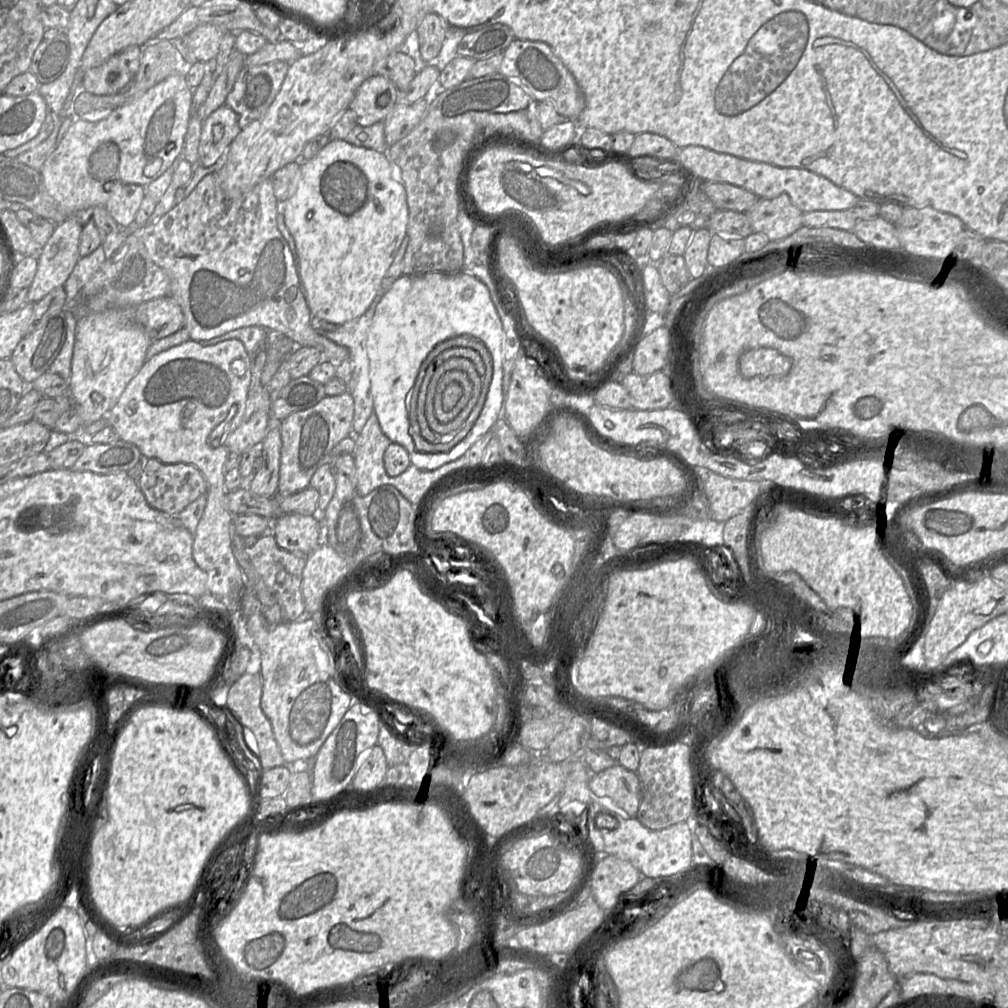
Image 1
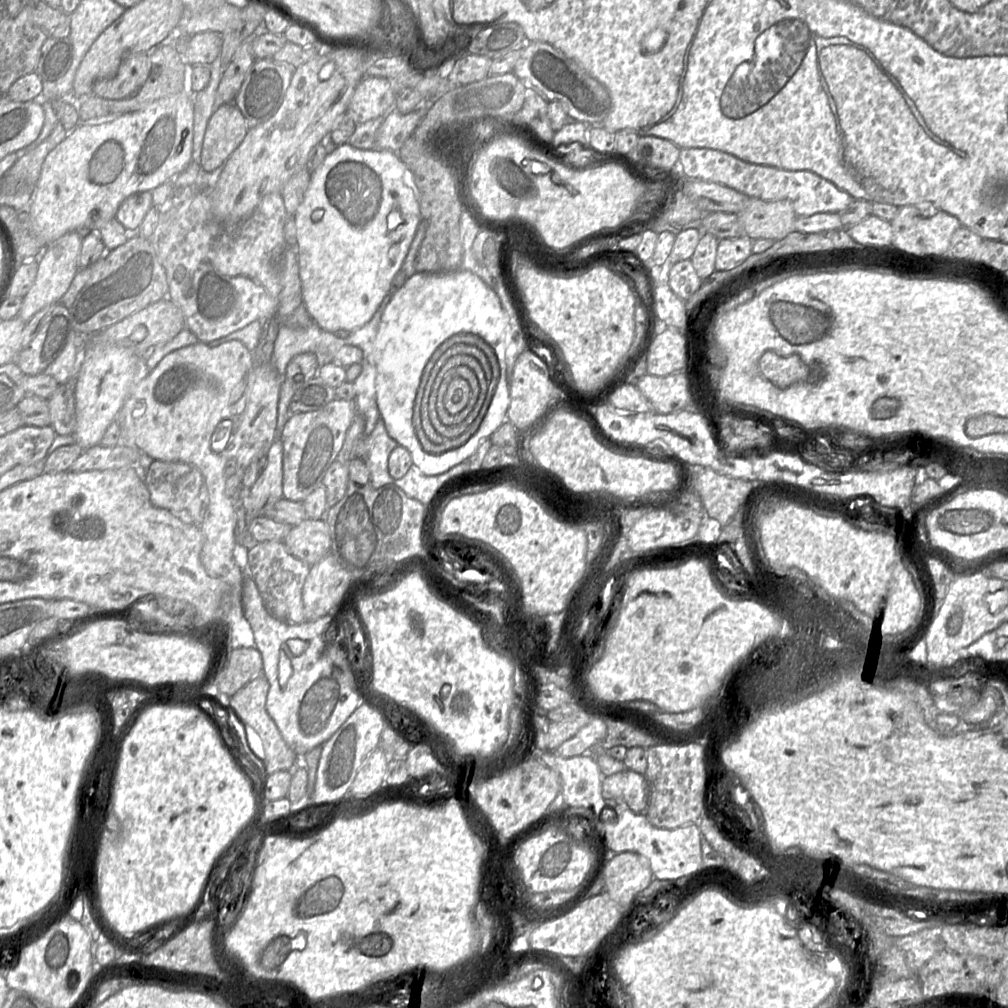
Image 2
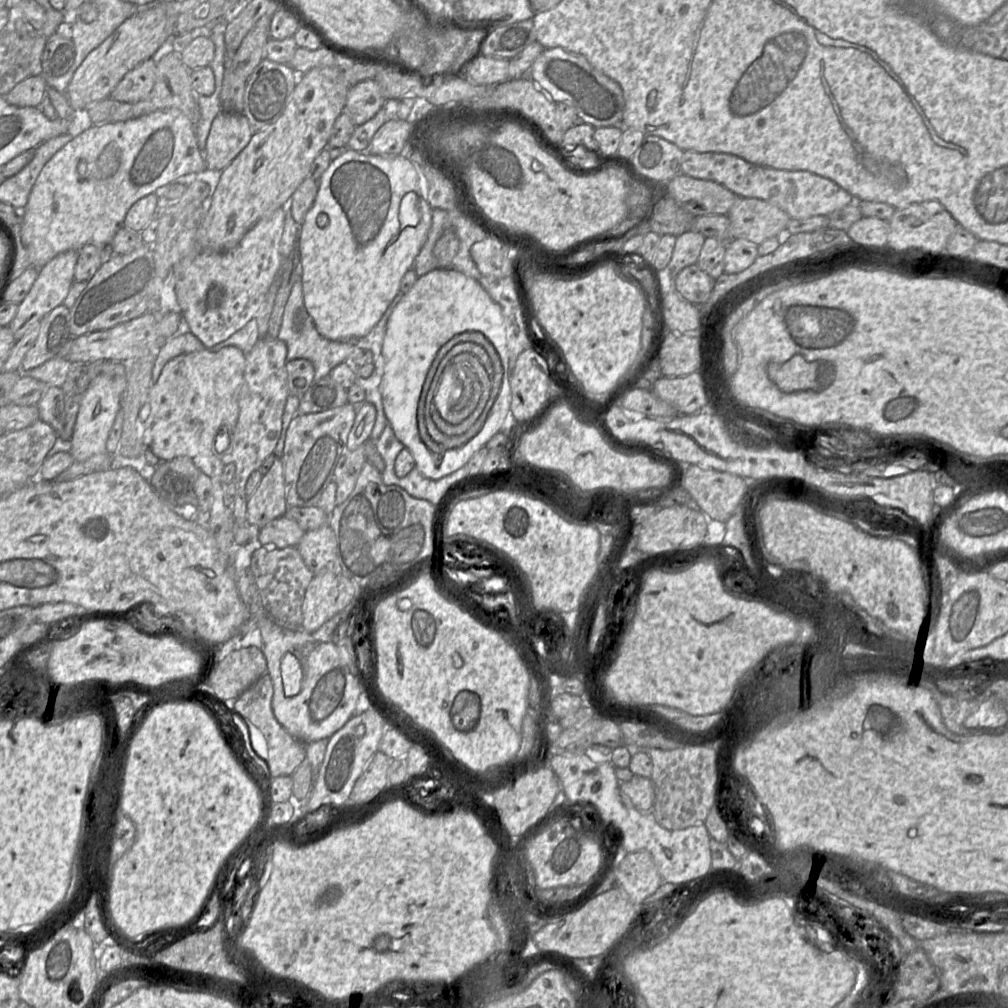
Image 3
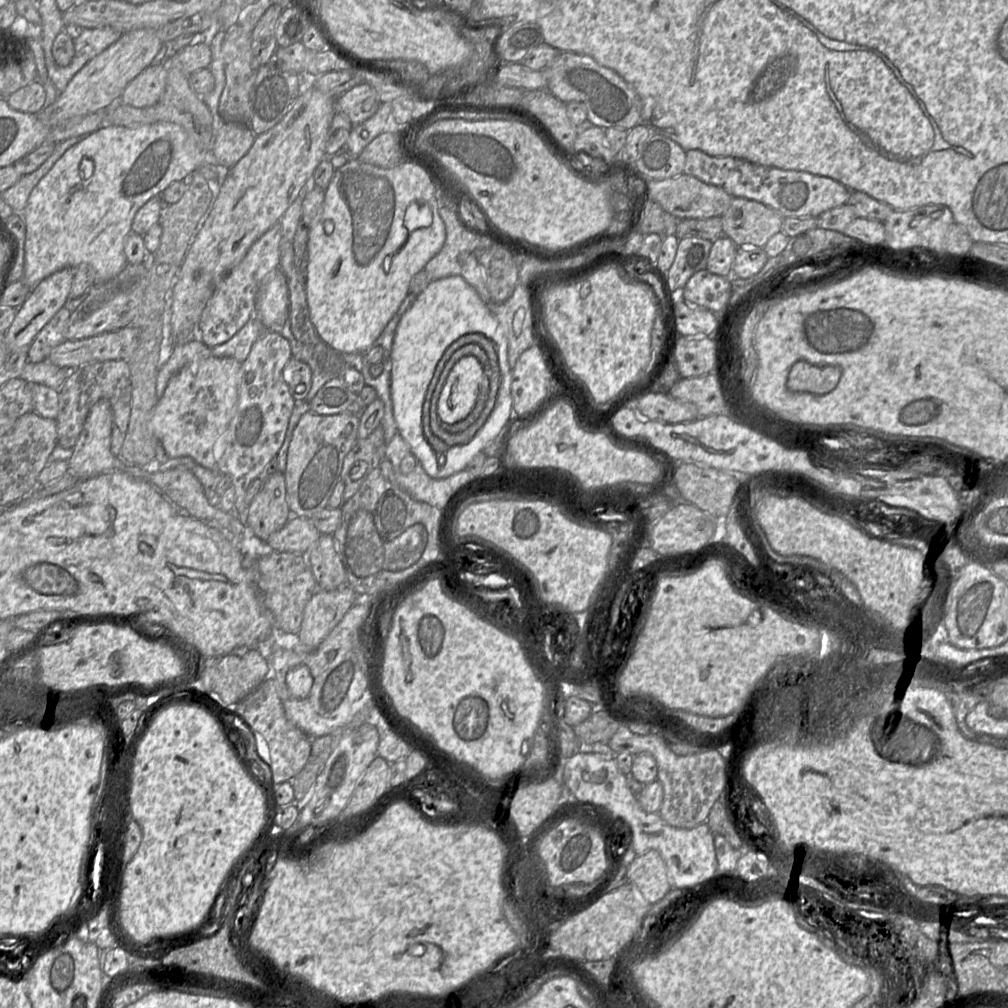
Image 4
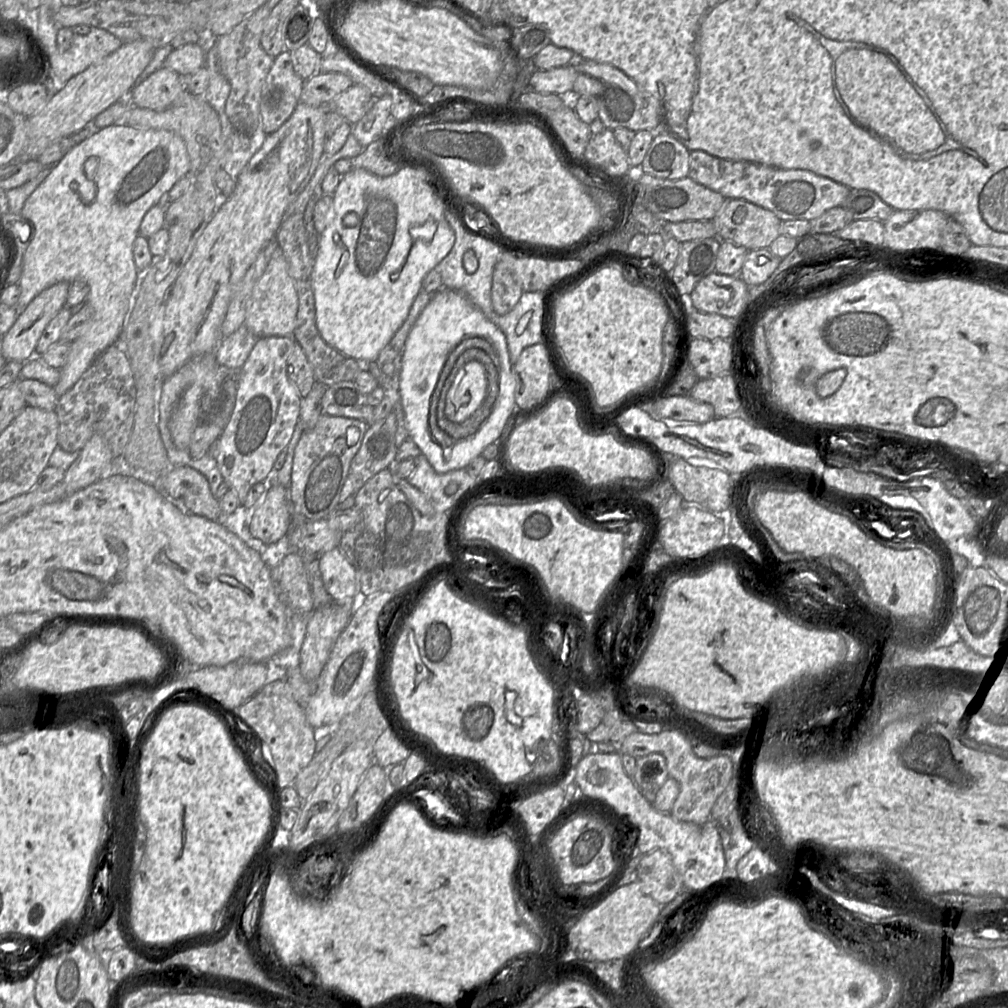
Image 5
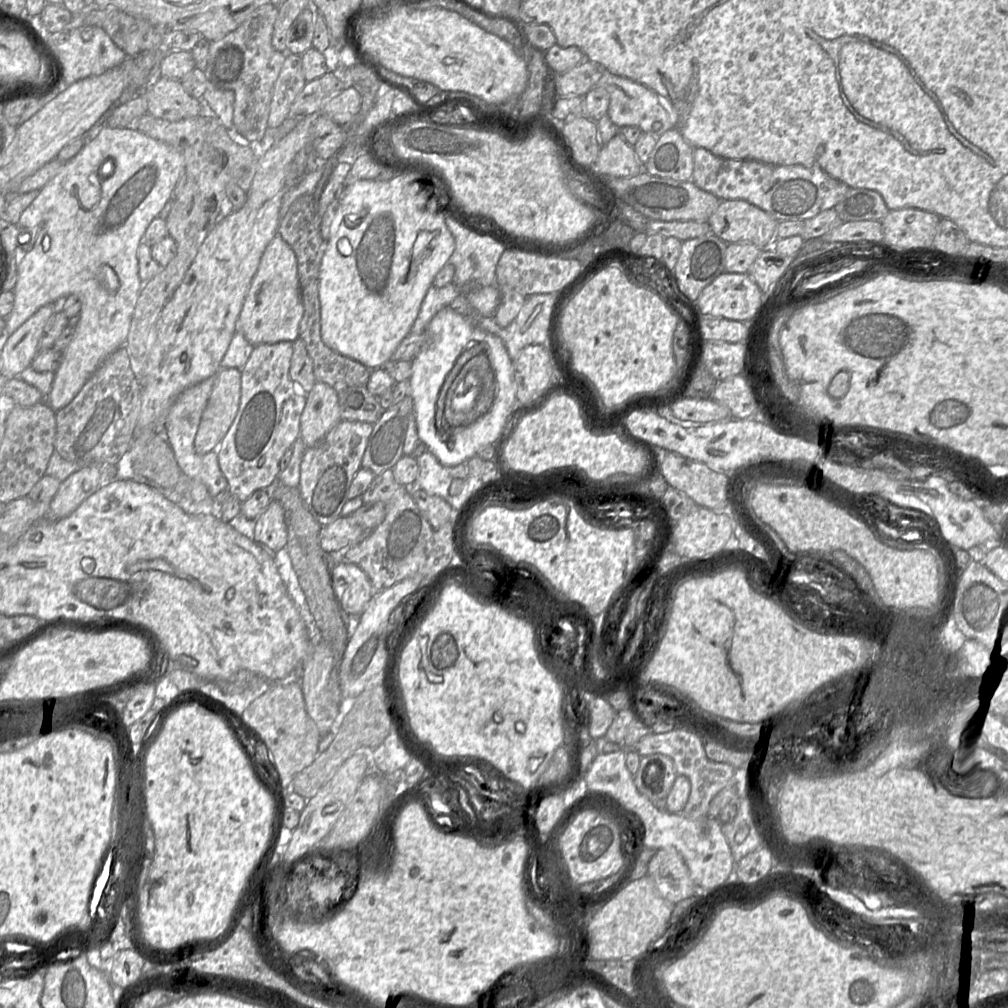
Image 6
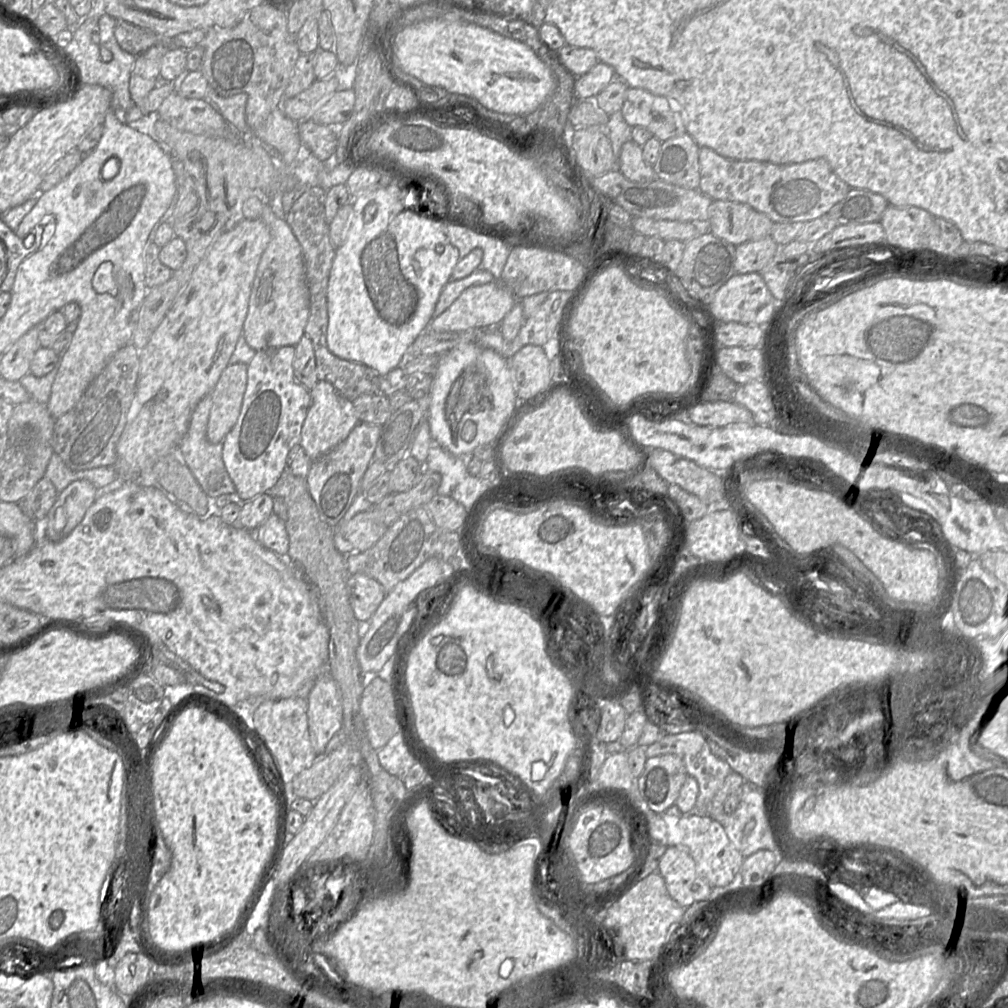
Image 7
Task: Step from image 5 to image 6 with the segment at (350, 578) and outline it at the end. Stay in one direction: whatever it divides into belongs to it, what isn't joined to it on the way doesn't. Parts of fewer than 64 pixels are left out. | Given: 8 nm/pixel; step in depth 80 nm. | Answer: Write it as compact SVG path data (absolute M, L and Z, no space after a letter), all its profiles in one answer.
M336 562L331 582L343 611L350 617L360 616L372 598L372 586L365 572L355 564Z

